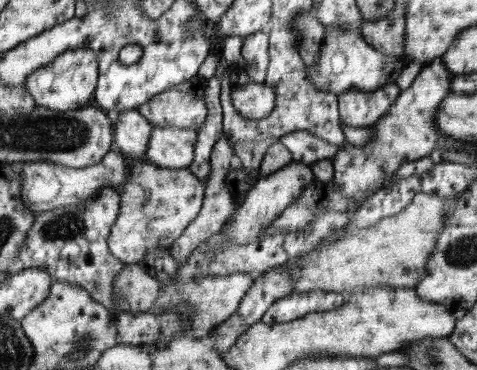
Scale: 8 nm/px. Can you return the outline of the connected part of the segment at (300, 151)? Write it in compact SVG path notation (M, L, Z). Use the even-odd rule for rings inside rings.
M304 130L286 134L279 141L291 151L295 162L301 162L308 167L318 160L333 159L341 147Z

